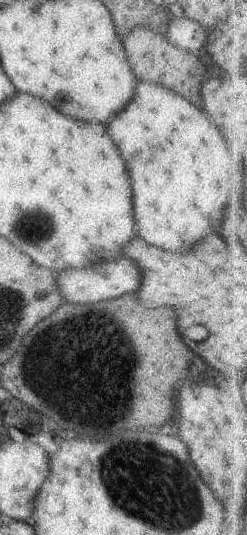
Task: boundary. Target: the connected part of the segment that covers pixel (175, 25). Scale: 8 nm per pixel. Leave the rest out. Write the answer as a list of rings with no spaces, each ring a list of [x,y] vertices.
[[[172,17],[166,34],[170,43],[191,52],[200,49],[206,41],[206,31],[202,29],[202,25],[186,17]]]

